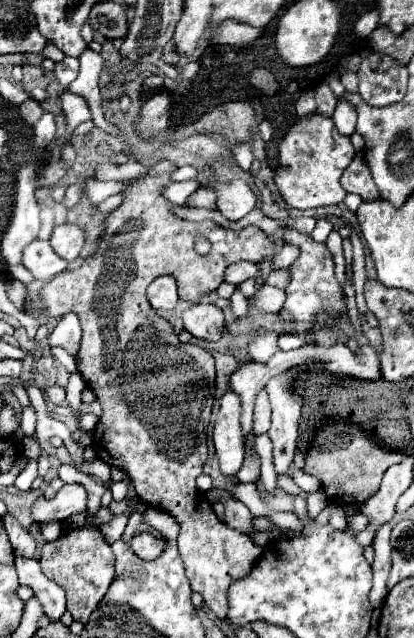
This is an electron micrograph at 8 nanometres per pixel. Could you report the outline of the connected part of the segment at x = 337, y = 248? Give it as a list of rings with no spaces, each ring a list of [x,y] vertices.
[[[333,230],[333,232],[329,234],[329,238],[327,238],[327,246],[329,246],[329,250],[331,250],[333,258],[335,258],[335,264],[337,264],[337,268],[335,268],[335,276],[337,276],[337,280],[341,282],[341,287],[344,289],[346,283],[345,256],[343,256],[343,238],[339,236],[339,232],[337,232],[337,230]]]

